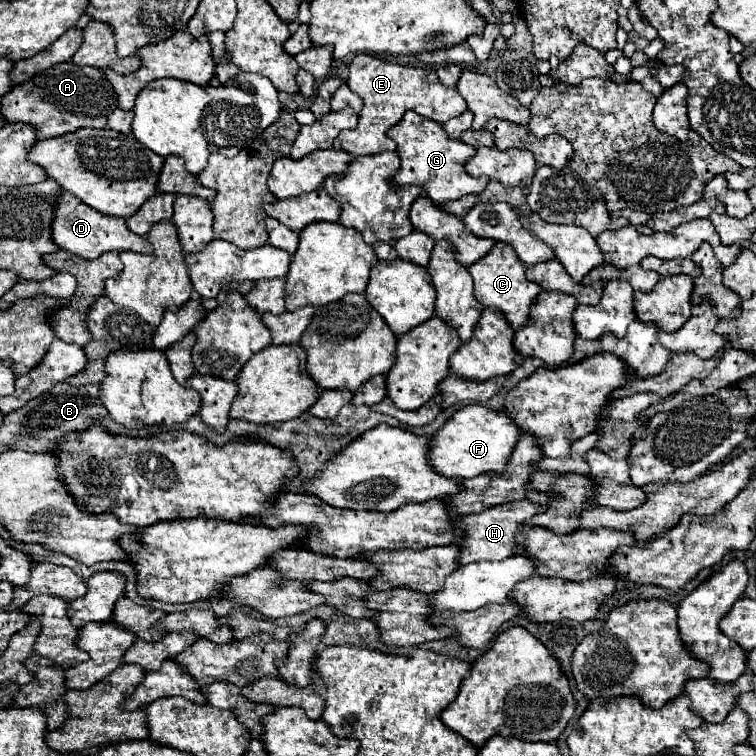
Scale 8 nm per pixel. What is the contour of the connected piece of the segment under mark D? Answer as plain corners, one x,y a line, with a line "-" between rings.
61,192
57,196
55,202
55,210
53,210
53,222
51,222
51,238
57,244
57,248
77,254
81,258
87,260
95,260
99,258
103,252
123,252
123,250
133,250
133,252
141,252
141,254
151,254
153,246
143,238
133,234
127,226
123,218
117,216
105,216
99,210
93,210
91,206
85,206
81,200
77,200
73,194
69,192

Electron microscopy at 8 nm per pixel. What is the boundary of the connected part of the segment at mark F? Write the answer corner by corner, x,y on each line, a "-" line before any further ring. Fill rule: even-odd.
467,404
453,414
453,418
433,434
429,460
435,470
449,478
475,478
485,472
505,472
509,456
523,432
505,410
489,410
481,404

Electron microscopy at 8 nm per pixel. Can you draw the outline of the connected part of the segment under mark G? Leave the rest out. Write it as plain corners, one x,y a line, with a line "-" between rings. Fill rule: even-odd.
407,110
403,120
393,126
387,136
397,142
397,154
401,158
401,168
395,174
395,184
397,186
419,186
427,192
427,196
437,204
443,206
449,200
457,200
463,194
479,194
487,186
487,178
471,178
465,170
463,164
475,154
473,146
467,146
461,140
451,140
445,132
443,126
437,124
435,120
417,116
413,110

